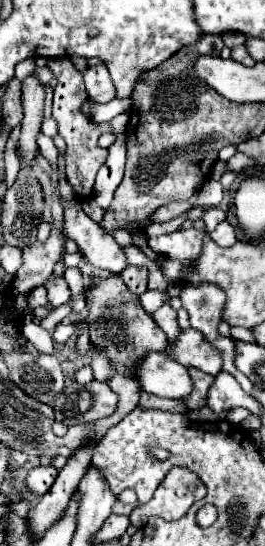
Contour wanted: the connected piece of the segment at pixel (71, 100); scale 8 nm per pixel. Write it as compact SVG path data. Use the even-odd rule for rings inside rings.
M67 57L51 59L47 65L51 67L53 75L59 81L59 85L55 87L55 97L53 97L53 119L57 121L59 135L67 143L67 151L65 151L65 159L67 159L67 171L65 171L67 183L71 185L75 196L84 201L91 198L93 185L95 185L95 175L97 175L99 167L105 163L105 159L107 159L107 149L101 149L97 144L99 135L108 132L125 132L129 123L129 114L120 114L111 121L104 123L89 121L81 113L81 105L87 99L87 91L85 91L85 85L83 85L83 75L73 67L73 63Z

